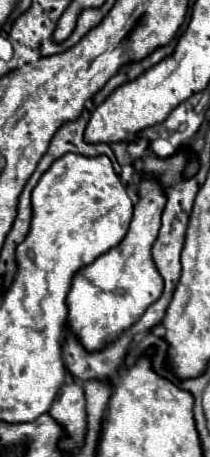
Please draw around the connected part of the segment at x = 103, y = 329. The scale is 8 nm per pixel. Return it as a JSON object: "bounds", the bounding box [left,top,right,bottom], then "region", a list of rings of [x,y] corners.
{"bounds":[66,174,166,352],"region":[[[150,174],[138,182],[138,202],[134,204],[134,218],[124,240],[110,252],[98,256],[92,264],[80,268],[72,278],[72,288],[66,296],[68,328],[88,352],[98,352],[104,344],[112,344],[116,336],[126,332],[150,304],[154,304],[164,290],[164,280],[152,260],[152,246],[158,238],[166,192],[162,184]]]}

